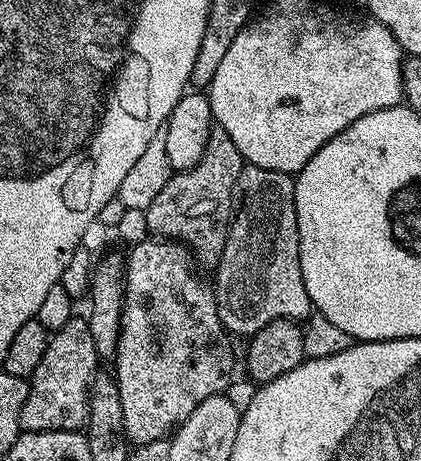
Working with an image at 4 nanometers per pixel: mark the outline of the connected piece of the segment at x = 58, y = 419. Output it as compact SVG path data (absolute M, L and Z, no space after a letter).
M74 315L66 327L55 330L48 338L46 355L28 381L26 403L22 407L20 427L25 433L79 430L87 422L89 392L98 376L98 360L93 336L83 316Z

